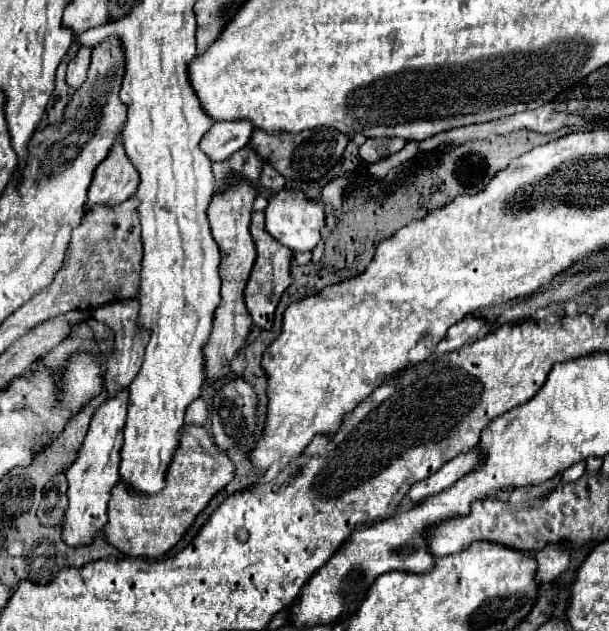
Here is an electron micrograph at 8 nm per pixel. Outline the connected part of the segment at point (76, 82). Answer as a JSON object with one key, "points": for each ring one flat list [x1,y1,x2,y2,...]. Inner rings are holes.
{"points":[[82,48,78,52,78,56,68,64,68,72,66,72,66,82,70,88,80,88,82,82,86,80,86,72,90,66,90,48]]}

